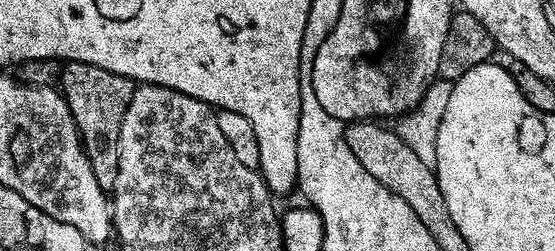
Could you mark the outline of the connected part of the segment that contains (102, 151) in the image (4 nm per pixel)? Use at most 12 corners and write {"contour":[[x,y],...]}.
{"contour":[[70,62],[58,86],[98,188],[118,184],[137,83]]}

